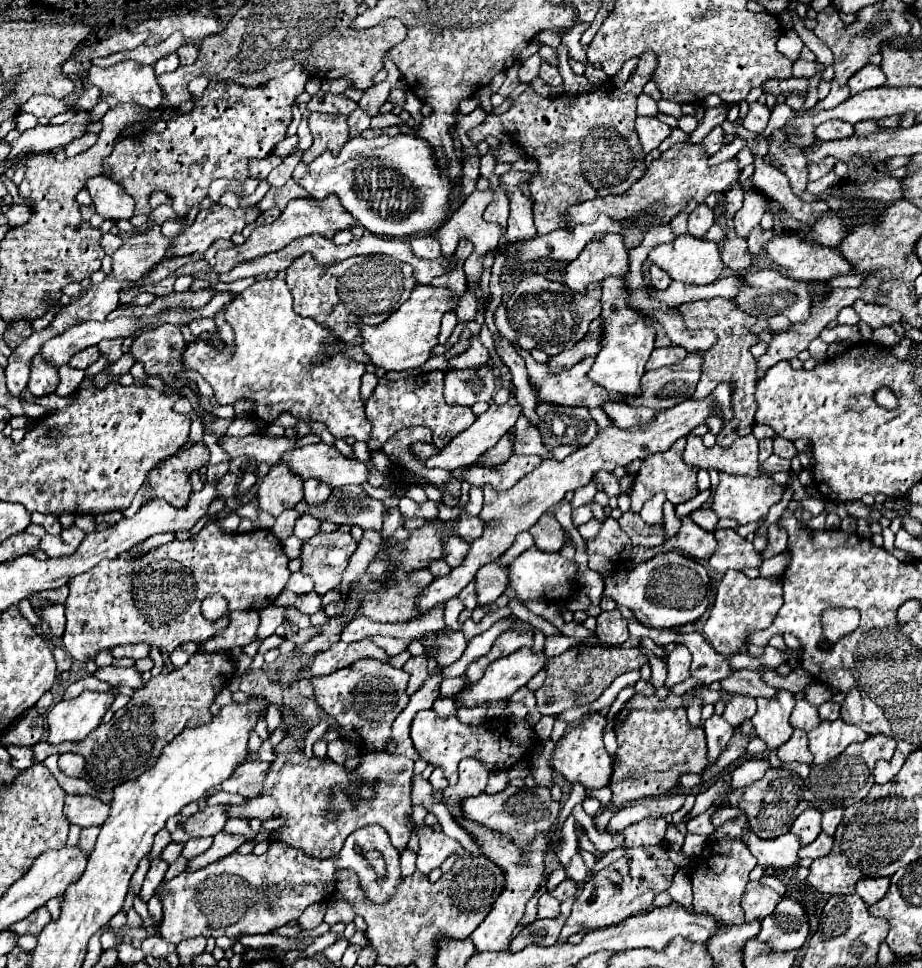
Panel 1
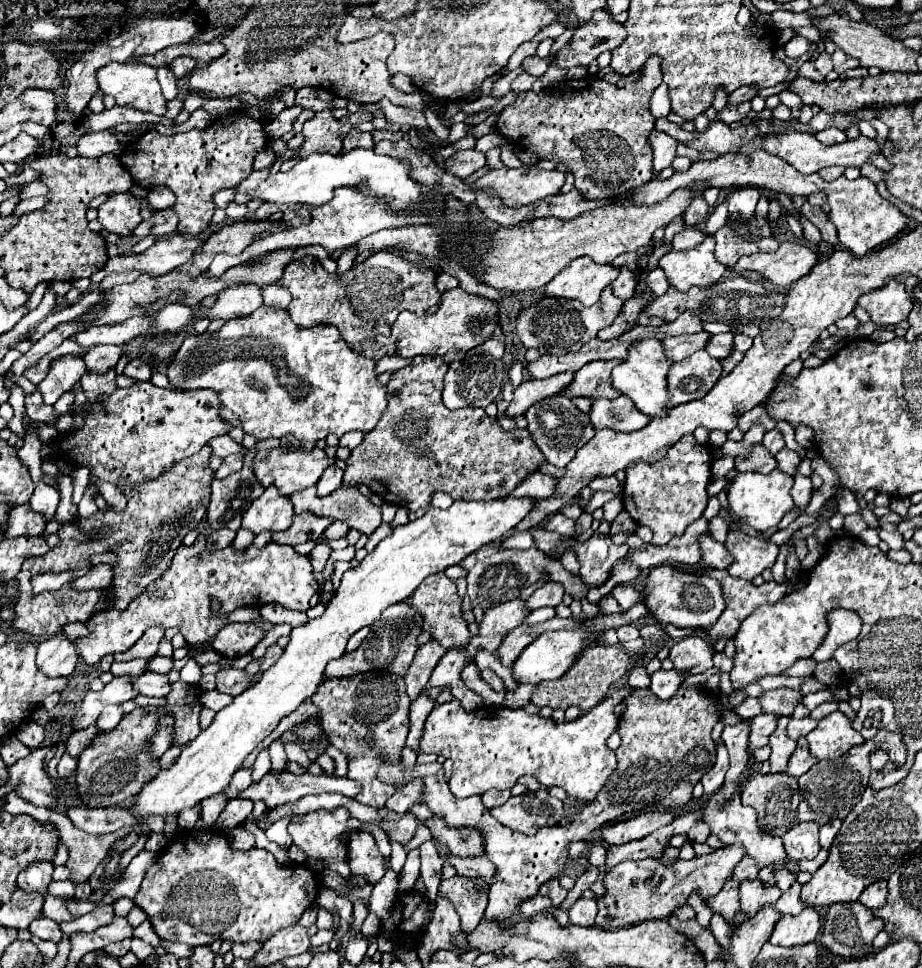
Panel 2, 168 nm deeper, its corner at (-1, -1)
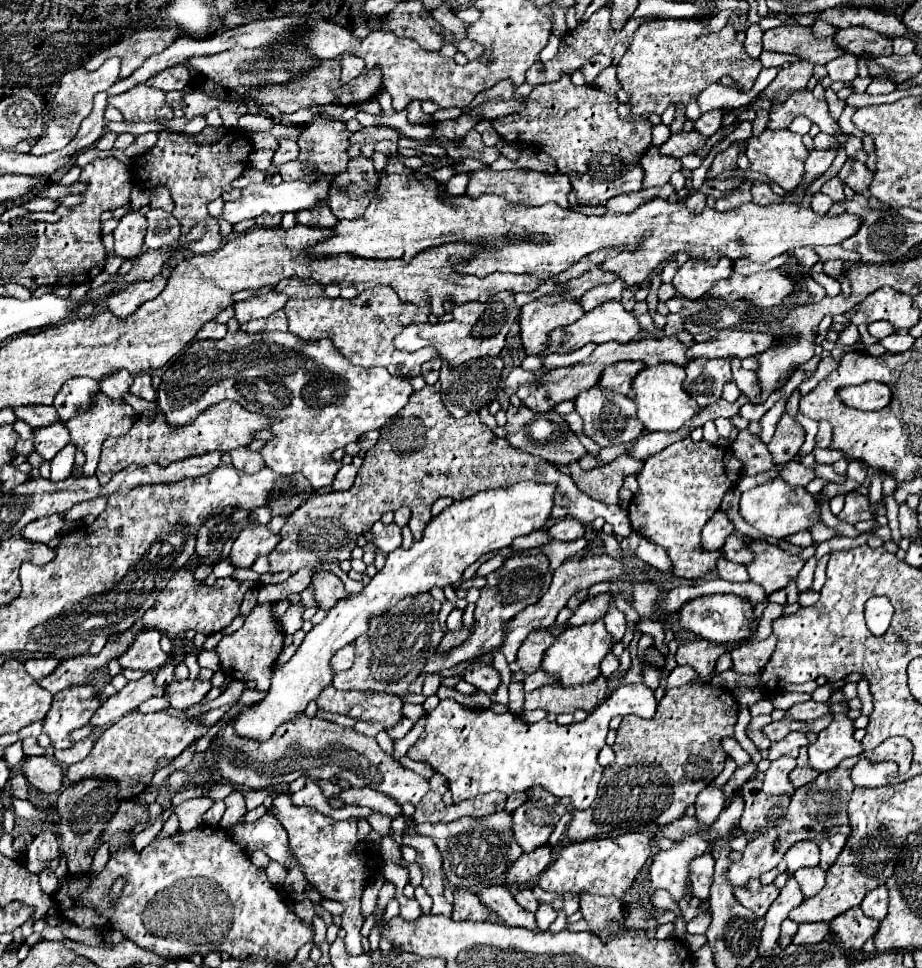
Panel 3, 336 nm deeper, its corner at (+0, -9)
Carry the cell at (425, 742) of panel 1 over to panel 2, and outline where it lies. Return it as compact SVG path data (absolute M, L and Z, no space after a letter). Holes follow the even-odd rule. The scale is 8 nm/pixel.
M629 684L621 686L619 690L615 690L613 694L609 694L601 704L597 704L593 710L581 714L577 720L565 720L565 722L555 722L553 718L543 718L539 714L527 714L523 708L519 710L511 710L511 708L503 708L503 706L483 706L475 712L465 712L463 706L459 704L459 700L451 700L447 704L435 704L435 708L431 710L425 728L423 728L423 736L419 740L419 750L421 752L433 752L437 756L445 756L453 760L453 776L449 780L449 788L457 798L467 798L467 796L475 796L475 794L483 794L491 788L499 788L499 790L509 790L517 784L519 776L531 774L539 780L539 784L543 788L553 788L553 786L561 786L571 798L577 800L585 800L591 802L597 792L601 790L601 784L607 782L607 778L611 776L611 772L617 766L617 758L615 752L609 750L605 746L605 740L609 738L611 732L617 730L617 722L619 718L613 714L613 708L623 702L629 694L633 694L633 688Z

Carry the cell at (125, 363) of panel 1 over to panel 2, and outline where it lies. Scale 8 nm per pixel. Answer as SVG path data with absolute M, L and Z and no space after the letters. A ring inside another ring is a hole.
M133 358L133 360L125 366L123 374L129 376L129 378L135 378L135 380L139 380L139 382L149 382L153 372L151 372L151 366L149 366L145 360Z

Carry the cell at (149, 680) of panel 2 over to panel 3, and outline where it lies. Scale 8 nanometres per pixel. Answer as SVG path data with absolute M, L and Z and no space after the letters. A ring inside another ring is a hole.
M174 680L166 686L166 698L170 700L172 708L186 710L198 704L210 688L212 688L210 682L202 682L202 680L184 680L184 682Z

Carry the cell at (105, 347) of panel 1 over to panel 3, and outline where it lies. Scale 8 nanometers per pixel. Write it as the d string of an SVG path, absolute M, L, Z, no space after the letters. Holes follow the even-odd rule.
M98 392L98 394L94 394L94 402L90 404L88 410L78 412L76 416L72 416L72 418L66 422L66 426L68 426L68 430L70 430L70 442L72 442L76 448L80 448L85 454L84 474L95 474L98 466L98 458L100 458L100 446L102 446L102 442L104 442L108 436L124 436L124 434L130 430L130 426L134 424L134 420L136 420L136 414L134 414L132 406L124 404L122 400L116 402L116 400L108 398L106 394Z

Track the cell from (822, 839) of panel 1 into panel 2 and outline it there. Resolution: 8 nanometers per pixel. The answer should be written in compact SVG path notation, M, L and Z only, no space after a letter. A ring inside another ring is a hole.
M821 850L813 860L801 860L801 862L799 862L799 868L801 868L803 872L811 872L811 874L813 874L813 872L817 872L817 870L821 868L821 864L827 860L827 854L829 854L827 850Z

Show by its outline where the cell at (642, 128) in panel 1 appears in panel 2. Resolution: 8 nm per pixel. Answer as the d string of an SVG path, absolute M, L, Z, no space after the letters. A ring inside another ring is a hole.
M653 130L651 136L649 136L649 142L651 142L651 148L653 148L653 170L655 170L655 174L659 174L661 170L669 168L671 162L675 160L677 140L673 140L667 134Z

